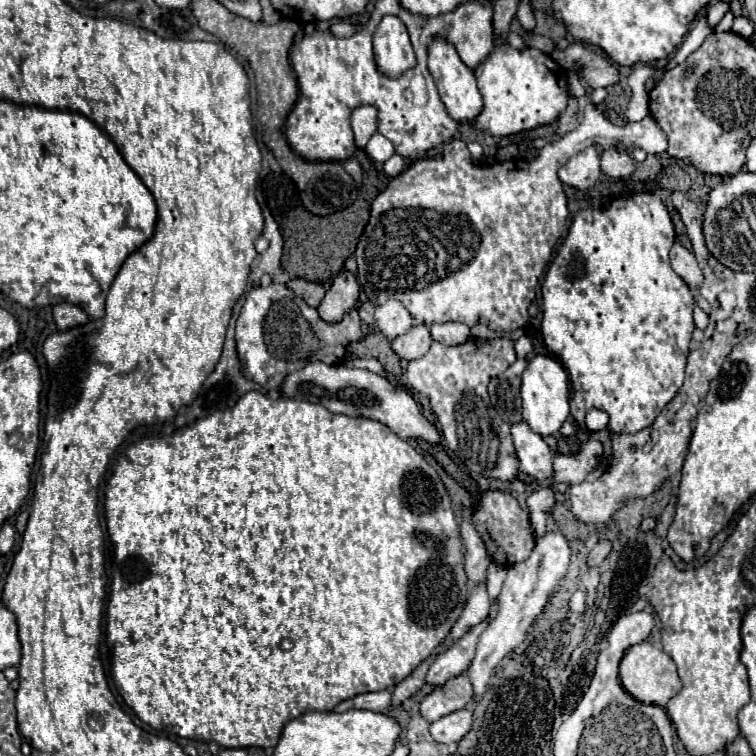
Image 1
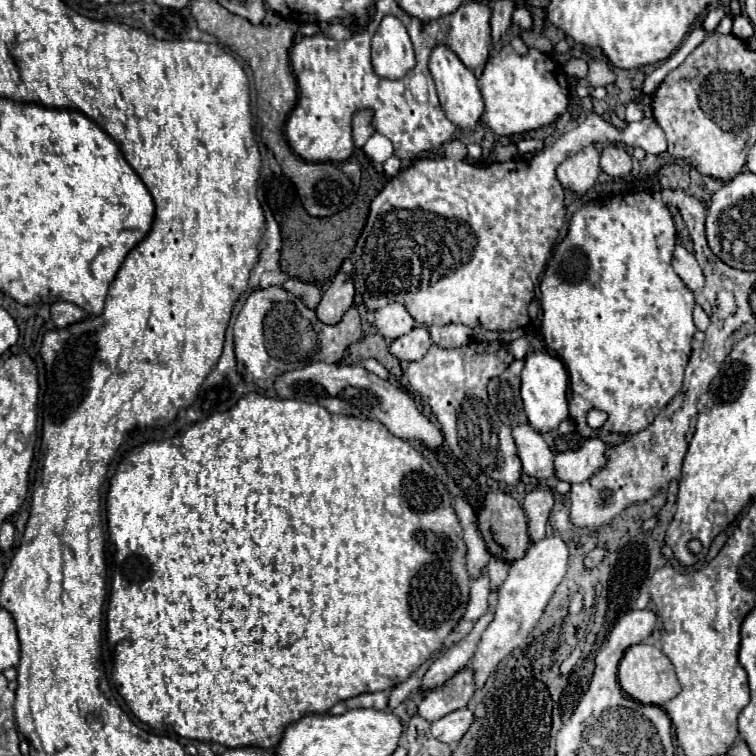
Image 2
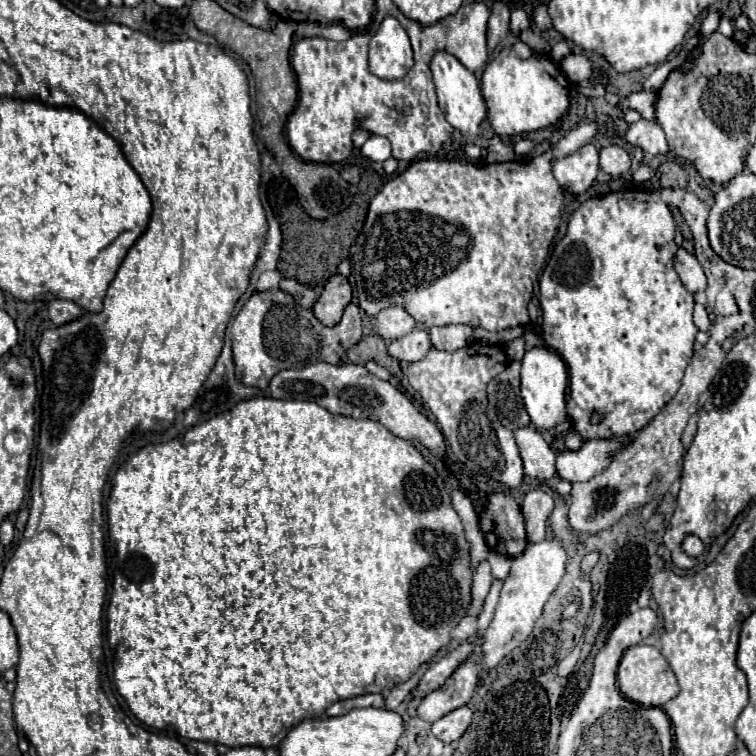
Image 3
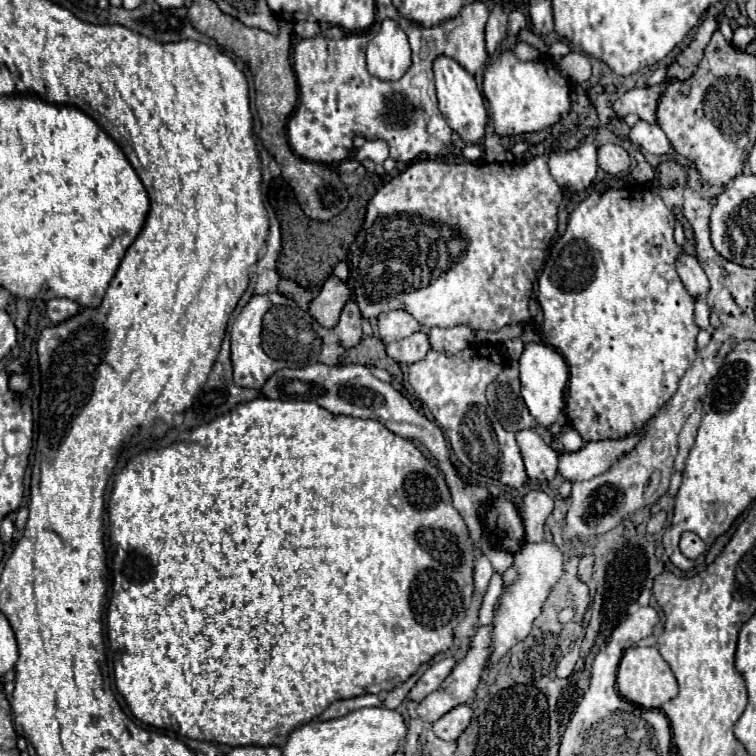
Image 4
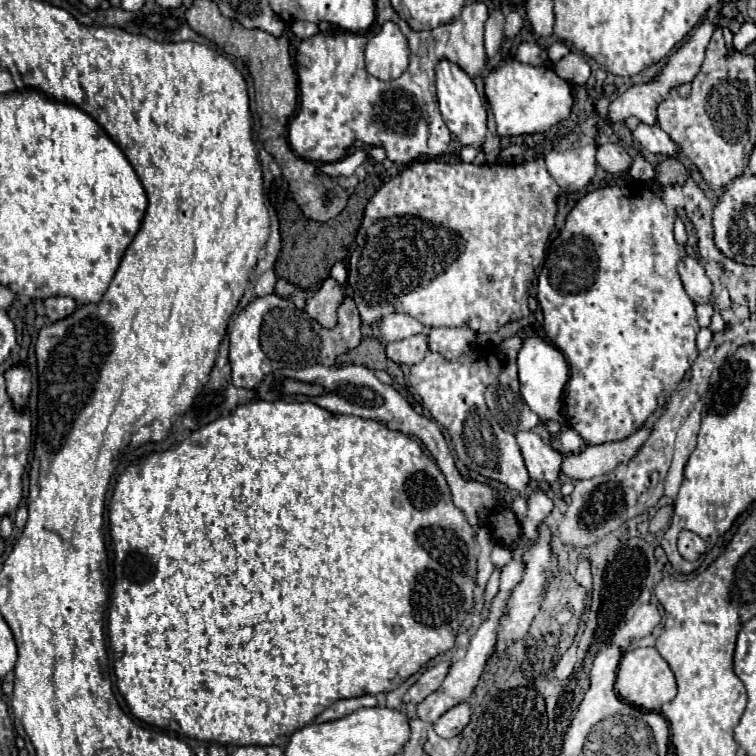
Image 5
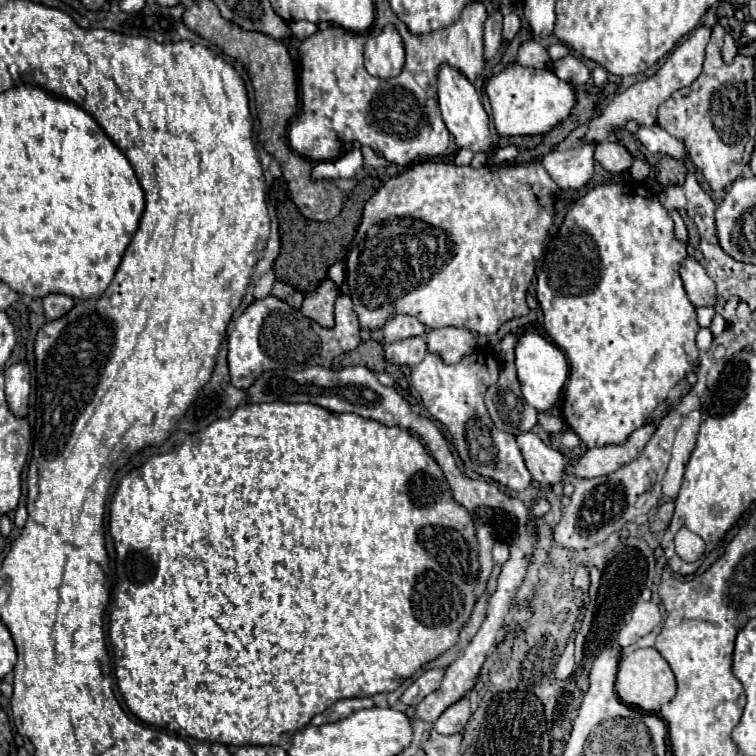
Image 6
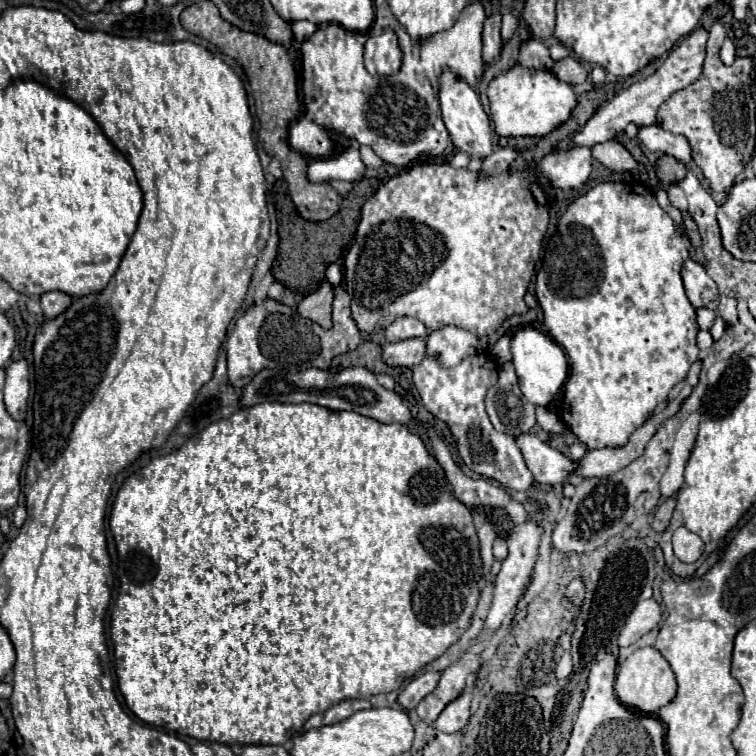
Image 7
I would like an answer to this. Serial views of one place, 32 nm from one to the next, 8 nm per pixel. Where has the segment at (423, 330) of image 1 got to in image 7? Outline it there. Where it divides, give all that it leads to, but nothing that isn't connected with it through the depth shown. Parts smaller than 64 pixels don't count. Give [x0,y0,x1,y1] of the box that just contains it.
[382,338,426,368]

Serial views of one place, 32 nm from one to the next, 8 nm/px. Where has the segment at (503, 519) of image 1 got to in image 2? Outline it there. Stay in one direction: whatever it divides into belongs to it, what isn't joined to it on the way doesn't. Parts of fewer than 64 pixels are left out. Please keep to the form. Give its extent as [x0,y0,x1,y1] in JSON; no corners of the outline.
[476,492,532,562]

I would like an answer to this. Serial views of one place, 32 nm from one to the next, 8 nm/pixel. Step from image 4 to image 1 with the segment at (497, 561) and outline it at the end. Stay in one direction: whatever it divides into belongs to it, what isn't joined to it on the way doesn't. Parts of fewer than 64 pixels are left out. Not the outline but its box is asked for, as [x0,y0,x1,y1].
[488,564,506,622]

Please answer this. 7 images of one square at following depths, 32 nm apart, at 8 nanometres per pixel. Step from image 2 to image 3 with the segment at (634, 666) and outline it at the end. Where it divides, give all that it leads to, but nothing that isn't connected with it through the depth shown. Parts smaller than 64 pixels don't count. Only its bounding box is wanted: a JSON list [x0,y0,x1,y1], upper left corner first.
[618,644,680,706]

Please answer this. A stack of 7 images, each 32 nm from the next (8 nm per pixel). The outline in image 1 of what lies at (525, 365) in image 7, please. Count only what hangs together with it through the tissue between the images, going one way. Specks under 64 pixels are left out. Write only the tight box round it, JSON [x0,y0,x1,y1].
[522,356,570,436]

